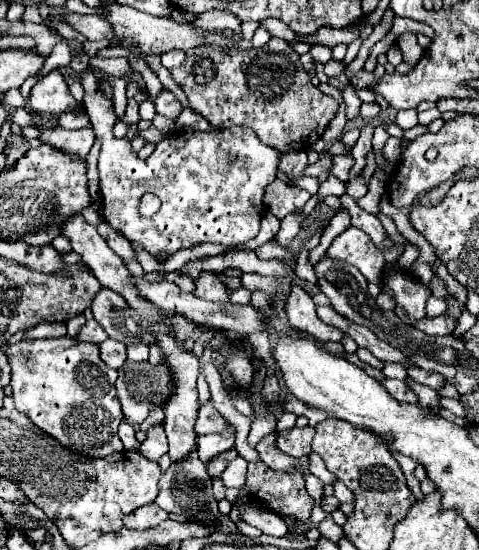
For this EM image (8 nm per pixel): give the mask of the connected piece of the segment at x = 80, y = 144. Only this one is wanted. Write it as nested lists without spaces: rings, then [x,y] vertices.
[[[34,124],[34,128],[40,130],[38,140],[42,144],[50,144],[52,148],[58,148],[70,156],[86,158],[94,144],[94,132],[92,128],[82,128],[82,130],[64,130],[60,126],[56,128],[46,128],[40,124]]]

